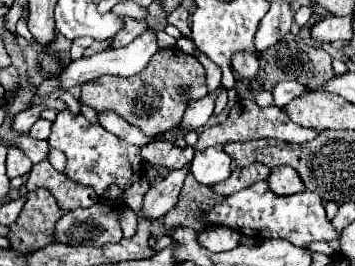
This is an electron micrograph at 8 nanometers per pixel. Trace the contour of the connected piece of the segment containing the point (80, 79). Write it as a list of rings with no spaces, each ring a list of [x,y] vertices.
[[[149,29],[145,31],[143,35],[139,35],[133,43],[129,43],[127,47],[121,47],[121,49],[105,49],[101,53],[95,53],[91,57],[81,57],[77,61],[71,61],[59,75],[53,75],[49,79],[45,79],[37,91],[35,91],[35,97],[37,99],[43,99],[47,95],[51,95],[53,91],[57,89],[71,89],[75,85],[83,85],[91,79],[97,79],[97,77],[103,77],[103,75],[119,75],[119,77],[131,77],[131,75],[137,75],[141,69],[147,67],[147,63],[151,61],[151,57],[159,51],[157,47],[157,39],[155,39],[155,31]]]

